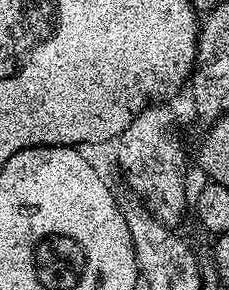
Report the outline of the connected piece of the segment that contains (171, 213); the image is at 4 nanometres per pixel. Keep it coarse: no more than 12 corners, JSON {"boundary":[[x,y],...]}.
{"boundary":[[166,104],[117,139],[132,194],[169,227],[189,209],[187,161]]}

